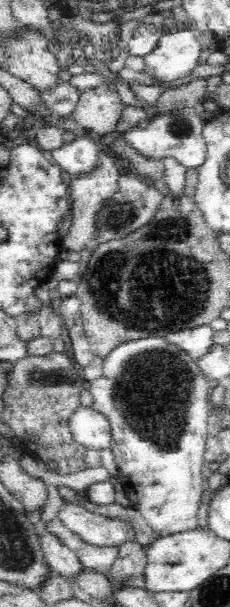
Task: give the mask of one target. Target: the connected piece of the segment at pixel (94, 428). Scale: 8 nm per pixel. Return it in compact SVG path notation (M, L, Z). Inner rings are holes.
M92 407L75 409L69 415L69 428L74 441L86 449L110 448L111 425L105 415Z

